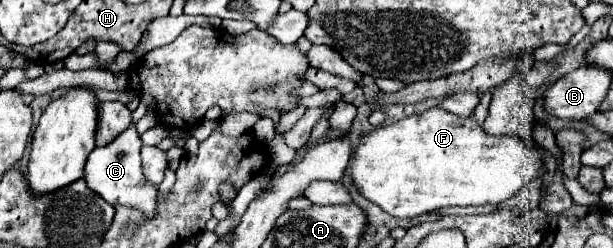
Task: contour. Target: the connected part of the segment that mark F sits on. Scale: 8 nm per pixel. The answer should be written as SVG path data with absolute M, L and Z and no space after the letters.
M435 106L389 126L379 126L369 134L361 134L355 150L355 162L347 168L347 172L363 198L381 206L387 214L405 220L445 206L499 204L515 196L531 178L535 178L541 166L541 154L525 142L515 140L515 136L487 136L481 124L477 124L471 116L461 118L441 106Z

